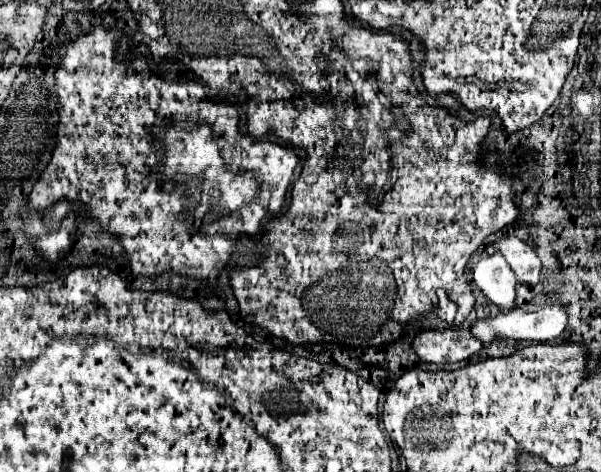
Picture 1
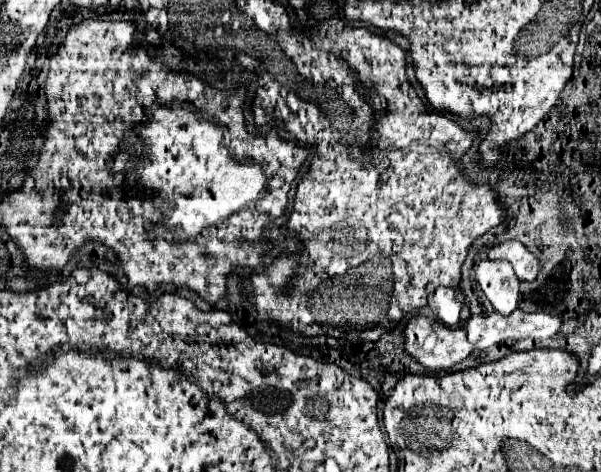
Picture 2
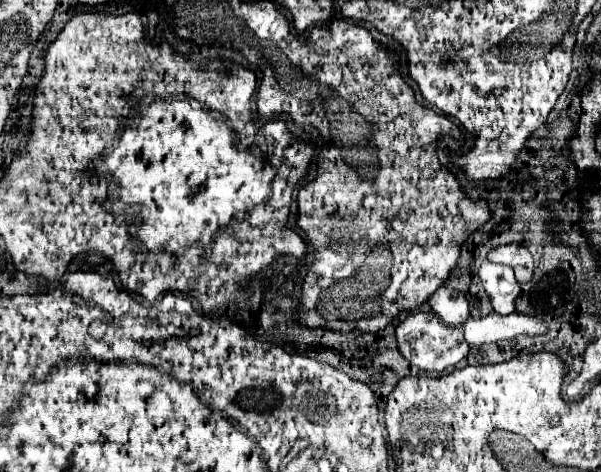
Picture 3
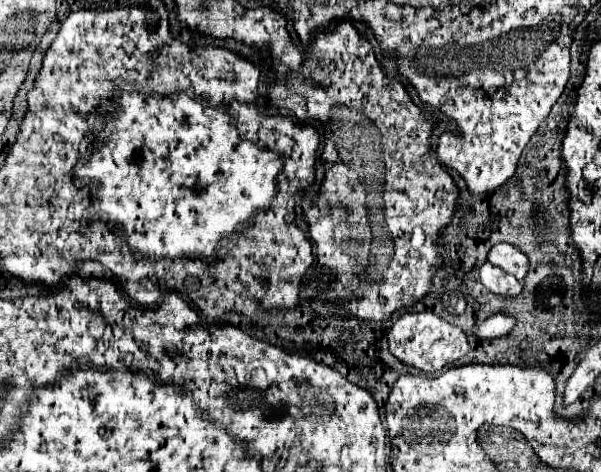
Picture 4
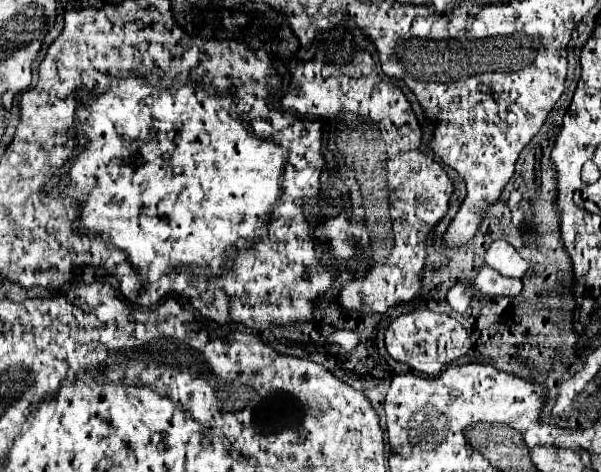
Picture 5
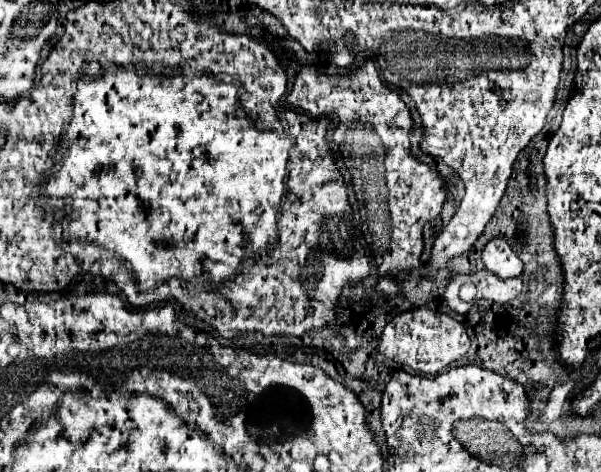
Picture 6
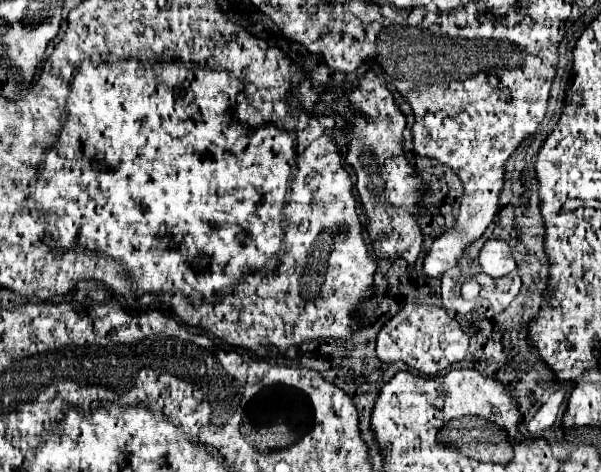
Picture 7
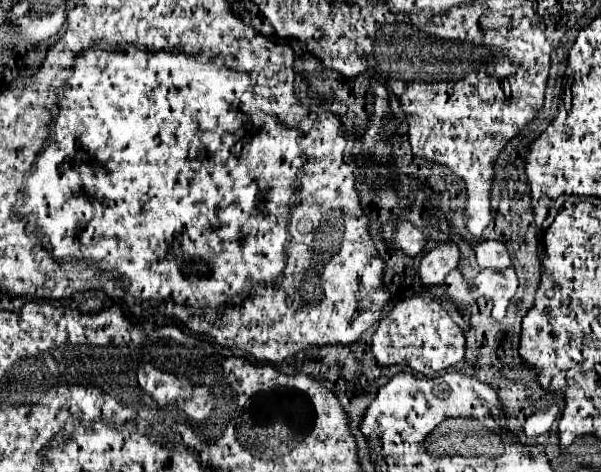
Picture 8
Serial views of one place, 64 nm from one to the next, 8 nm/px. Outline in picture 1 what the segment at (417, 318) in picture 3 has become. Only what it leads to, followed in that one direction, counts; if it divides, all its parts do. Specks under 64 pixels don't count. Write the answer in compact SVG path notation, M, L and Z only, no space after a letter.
M424 328L414 336L414 352L426 364L454 364L476 354L482 344L470 334L470 328Z

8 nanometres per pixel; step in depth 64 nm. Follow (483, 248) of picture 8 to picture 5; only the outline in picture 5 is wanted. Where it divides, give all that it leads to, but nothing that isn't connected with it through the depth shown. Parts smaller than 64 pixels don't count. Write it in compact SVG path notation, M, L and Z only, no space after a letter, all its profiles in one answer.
M496 240L488 246L486 250L486 264L494 270L498 270L502 276L514 276L522 278L528 264L524 258L506 242L506 240Z

